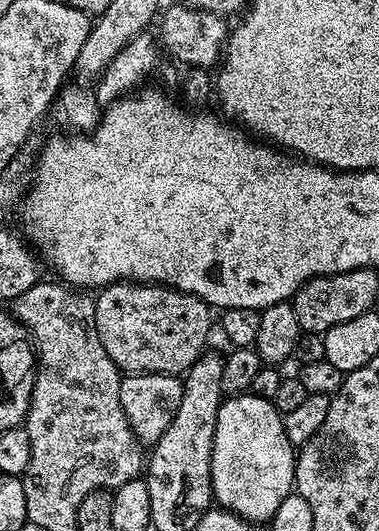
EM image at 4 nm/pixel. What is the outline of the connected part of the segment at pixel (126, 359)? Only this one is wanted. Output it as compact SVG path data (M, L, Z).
M115 282L95 298L95 328L107 356L125 374L184 375L209 341L211 308L194 294L147 282Z

